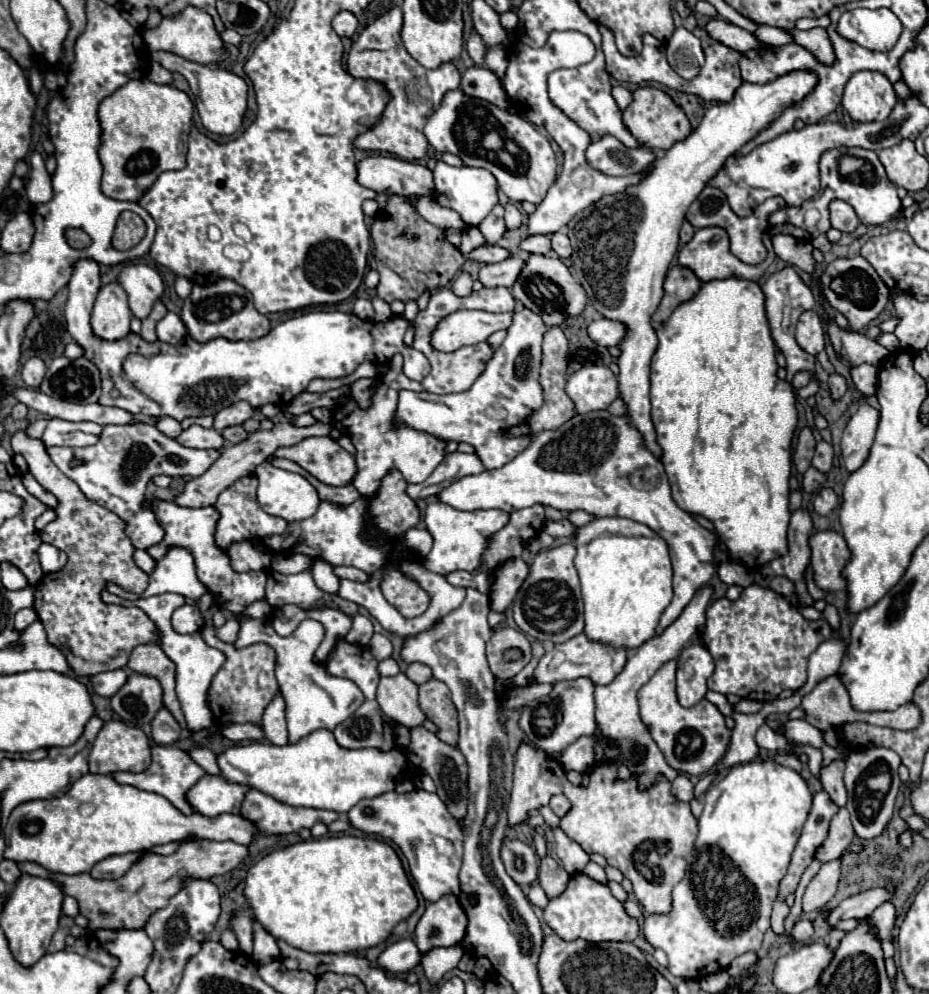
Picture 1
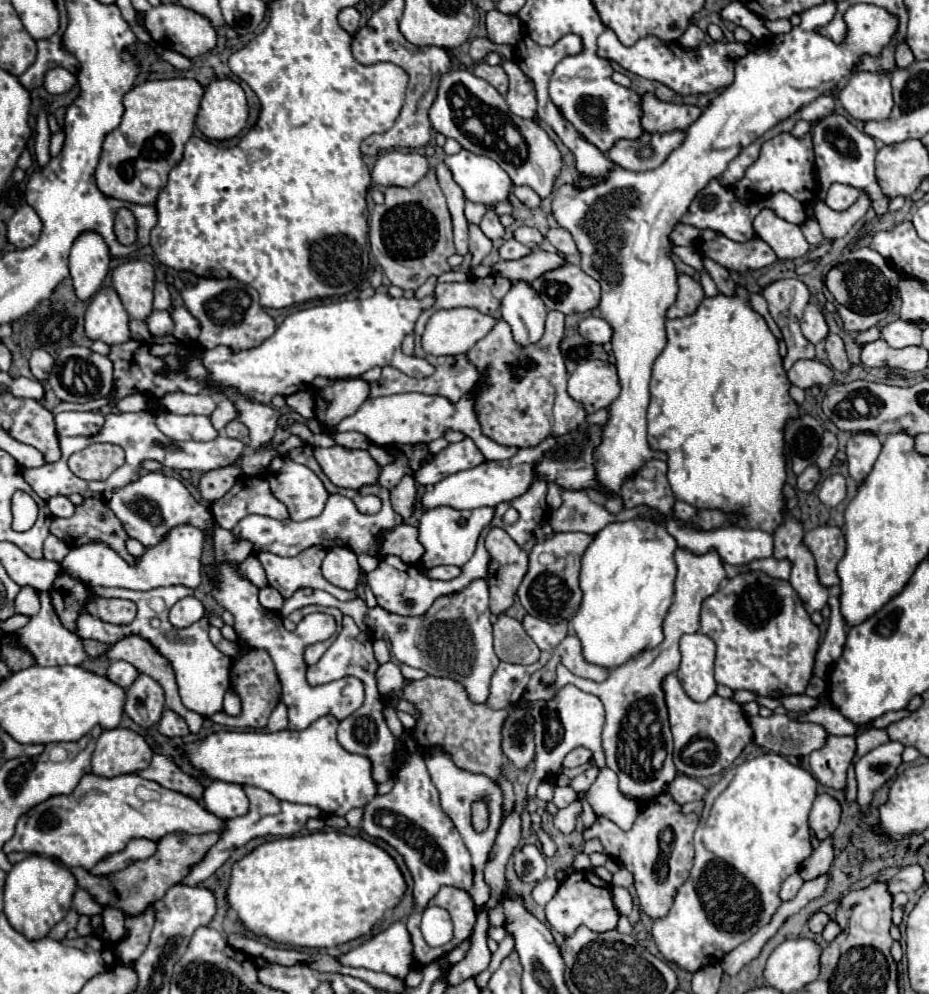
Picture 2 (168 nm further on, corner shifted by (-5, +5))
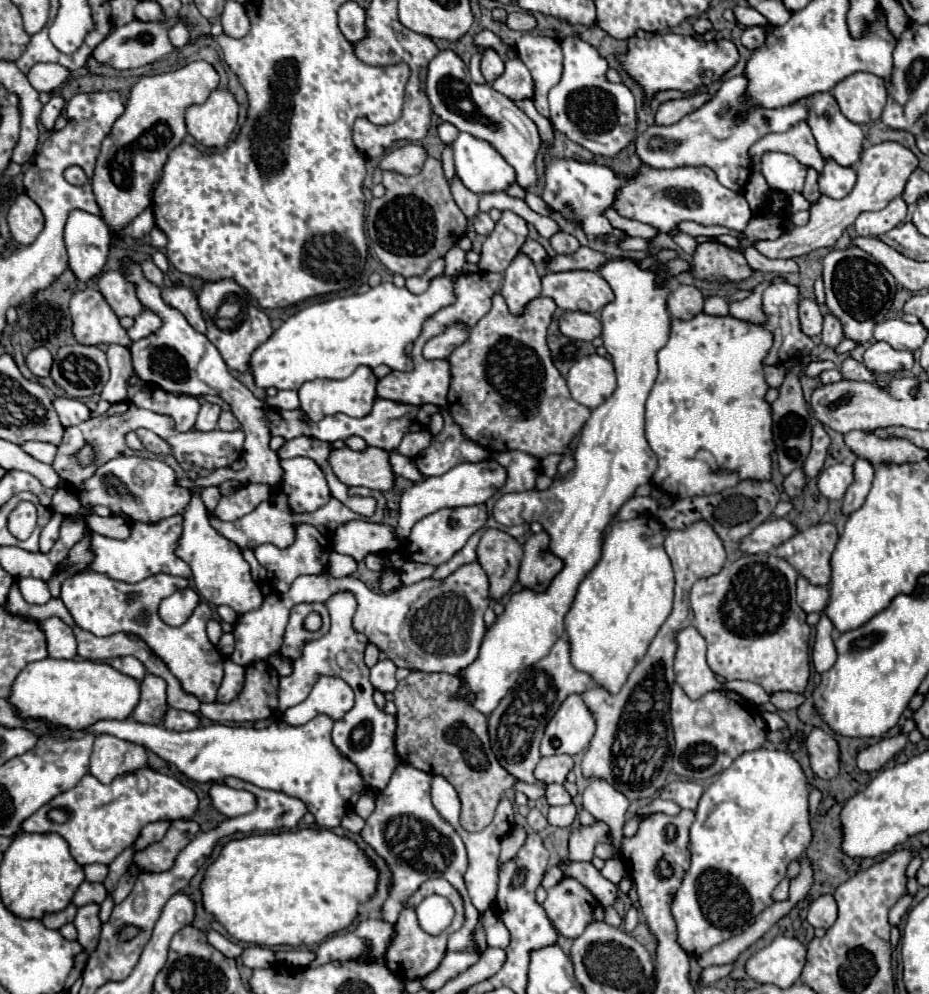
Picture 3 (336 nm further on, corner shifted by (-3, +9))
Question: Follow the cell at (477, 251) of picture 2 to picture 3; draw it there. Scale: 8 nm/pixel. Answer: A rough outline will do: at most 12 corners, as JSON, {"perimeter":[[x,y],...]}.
{"perimeter":[[460,177],[450,181],[452,197],[468,219],[478,213],[478,195]]}

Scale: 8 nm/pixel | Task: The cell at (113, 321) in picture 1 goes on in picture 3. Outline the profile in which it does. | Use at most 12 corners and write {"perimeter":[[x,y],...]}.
{"perimeter":[[98,289],[70,299],[82,345],[130,345]]}

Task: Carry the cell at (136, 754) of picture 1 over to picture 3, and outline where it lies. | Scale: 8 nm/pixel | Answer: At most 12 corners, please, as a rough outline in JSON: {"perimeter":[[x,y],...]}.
{"perimeter":[[98,735],[90,773],[100,783],[146,767],[146,749]]}

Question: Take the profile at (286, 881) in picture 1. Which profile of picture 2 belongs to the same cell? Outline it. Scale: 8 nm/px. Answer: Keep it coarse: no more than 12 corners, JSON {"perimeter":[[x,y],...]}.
{"perimeter":[[338,831],[262,843],[228,905],[256,935],[322,949],[406,893],[396,861]]}

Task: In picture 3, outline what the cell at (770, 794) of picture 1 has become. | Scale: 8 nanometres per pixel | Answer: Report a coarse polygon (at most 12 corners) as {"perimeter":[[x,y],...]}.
{"perimeter":[[798,761],[713,777],[672,901],[700,957],[740,935],[812,841]]}

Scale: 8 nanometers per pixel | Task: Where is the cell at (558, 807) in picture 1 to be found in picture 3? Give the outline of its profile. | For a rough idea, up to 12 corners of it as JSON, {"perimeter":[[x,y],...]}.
{"perimeter":[[548,785],[548,805],[568,805],[572,797],[564,785]]}

